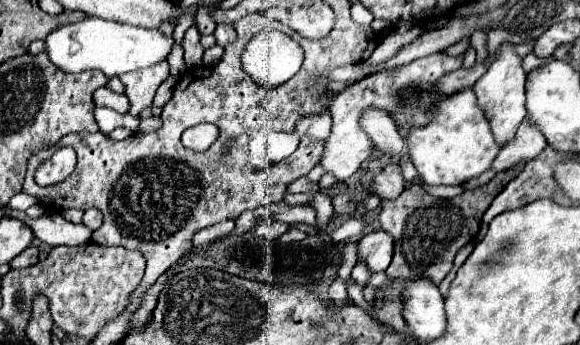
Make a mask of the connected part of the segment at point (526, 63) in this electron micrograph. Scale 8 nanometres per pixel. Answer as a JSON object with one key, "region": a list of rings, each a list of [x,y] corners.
{"region":[[[530,52],[525,58],[523,58],[523,68],[527,73],[529,73],[532,69],[545,65],[546,63],[554,60],[555,59],[552,56],[550,58],[541,59],[536,57],[533,52]]]}

